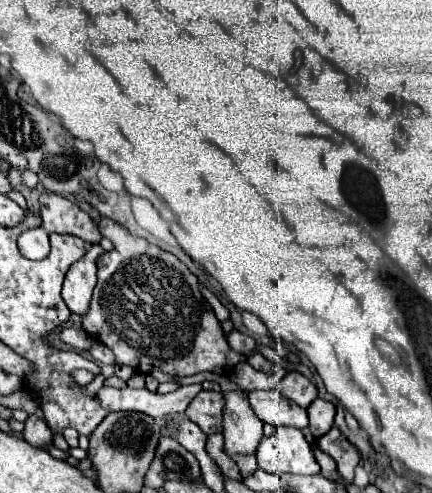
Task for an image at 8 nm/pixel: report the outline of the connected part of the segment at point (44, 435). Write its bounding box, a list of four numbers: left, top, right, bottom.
[22,414,52,450]

